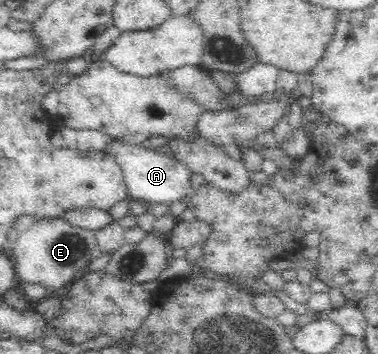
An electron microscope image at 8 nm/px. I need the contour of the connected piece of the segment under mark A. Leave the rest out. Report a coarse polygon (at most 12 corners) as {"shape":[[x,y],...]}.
{"shape":[[118,138],[104,152],[144,204],[192,196],[191,171],[173,155]]}

